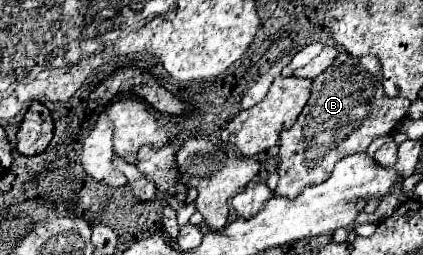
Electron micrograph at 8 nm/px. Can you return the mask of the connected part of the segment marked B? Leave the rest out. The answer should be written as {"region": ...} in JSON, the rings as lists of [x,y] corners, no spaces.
{"region":[[[337,55],[333,65],[313,79],[311,97],[297,123],[279,137],[279,185],[275,195],[297,197],[305,187],[325,181],[335,163],[353,153],[365,153],[379,135],[389,135],[407,117],[407,99],[387,97],[381,85],[381,63],[373,55]]]}

